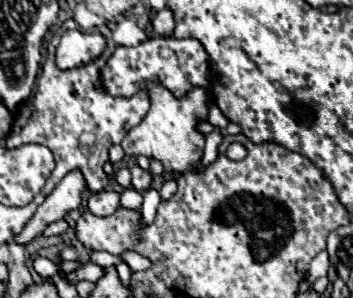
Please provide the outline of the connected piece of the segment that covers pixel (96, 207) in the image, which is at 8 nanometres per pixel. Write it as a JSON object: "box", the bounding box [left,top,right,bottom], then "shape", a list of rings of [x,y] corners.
{"box":[89,192,119,216],"shape":[[[97,192],[89,198],[89,212],[95,216],[111,216],[119,208],[119,194],[117,192]]]}

